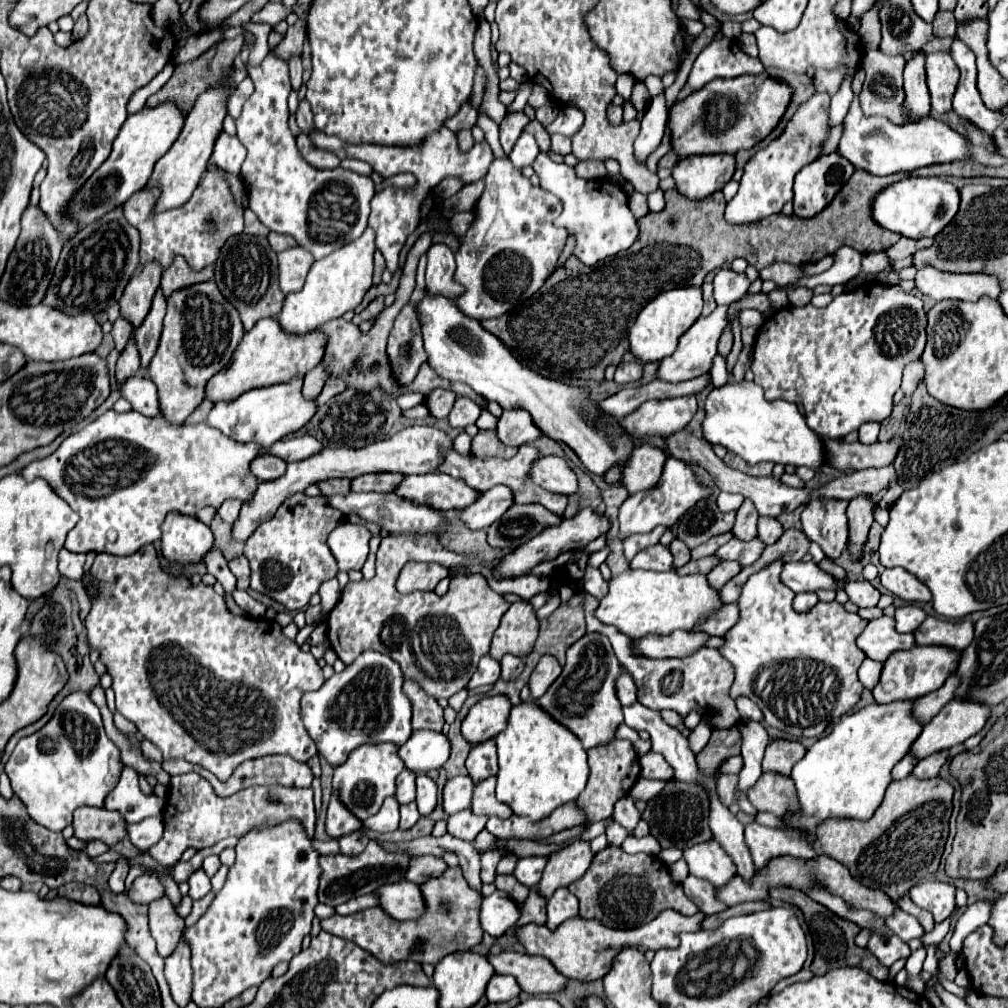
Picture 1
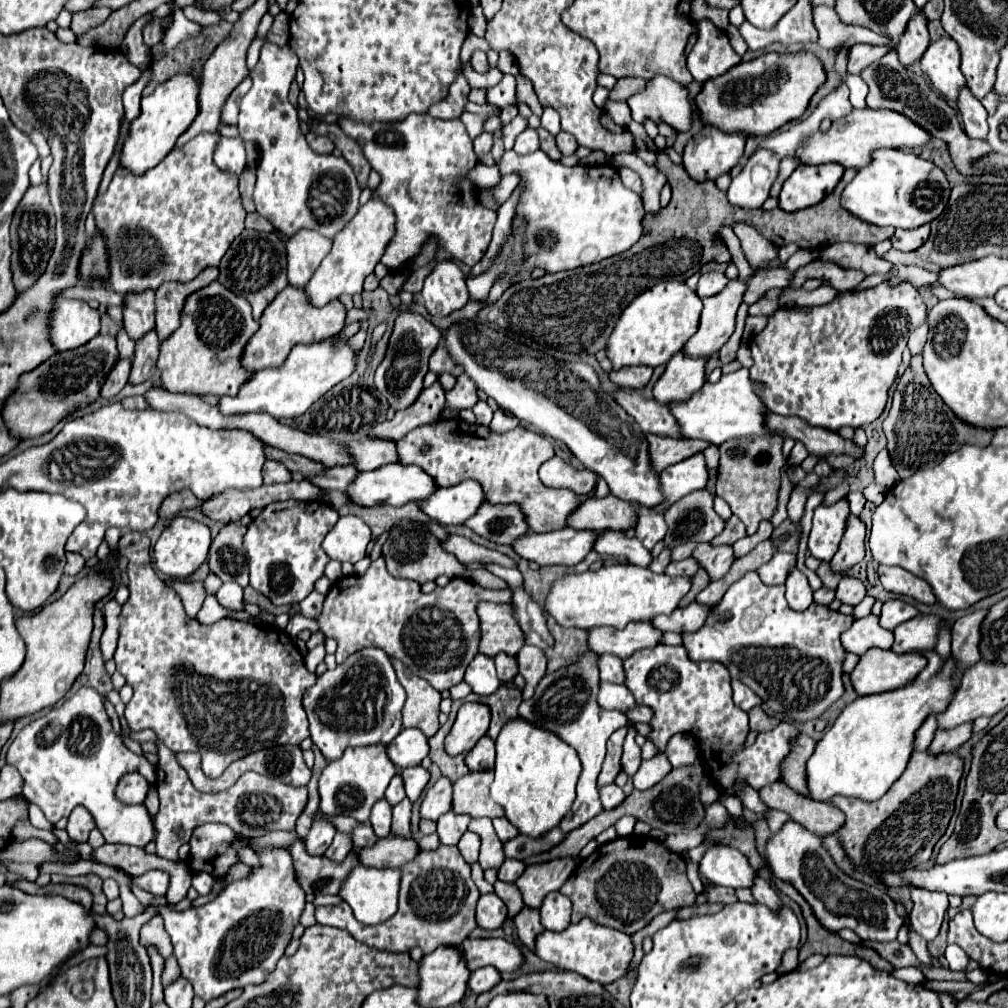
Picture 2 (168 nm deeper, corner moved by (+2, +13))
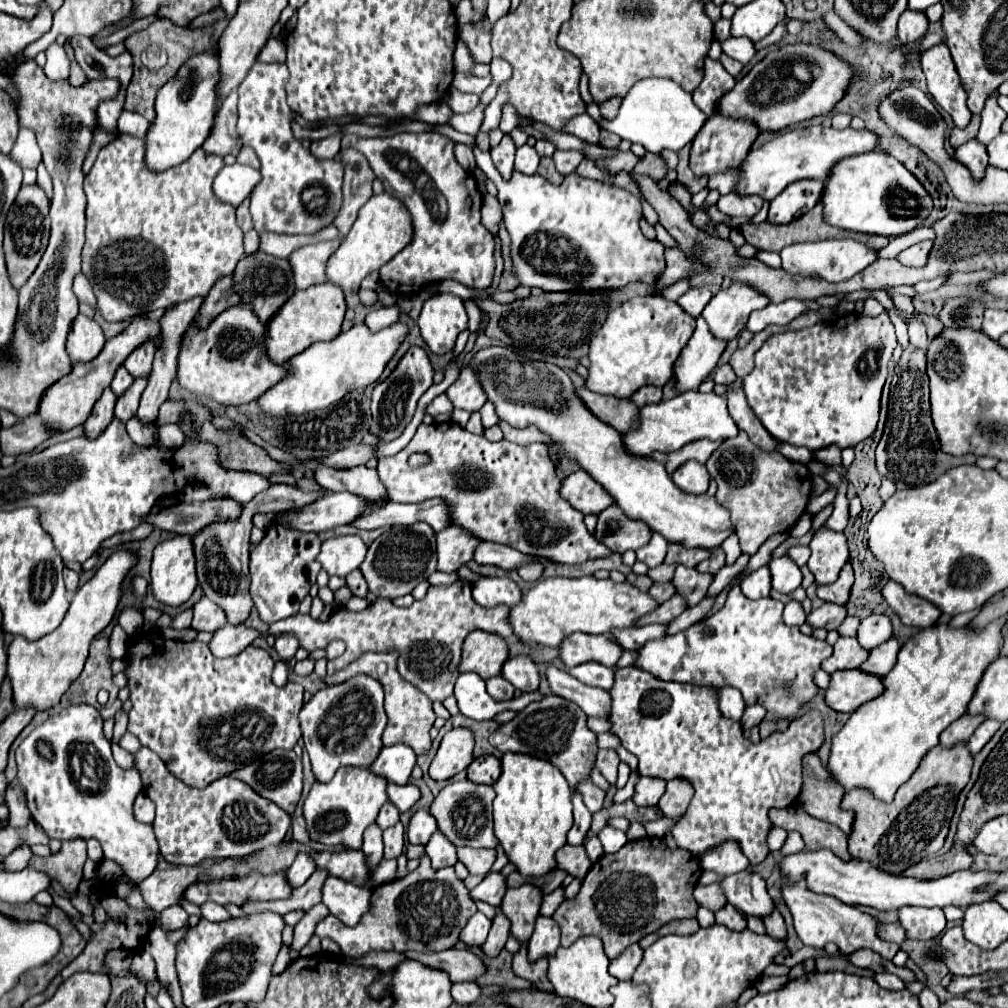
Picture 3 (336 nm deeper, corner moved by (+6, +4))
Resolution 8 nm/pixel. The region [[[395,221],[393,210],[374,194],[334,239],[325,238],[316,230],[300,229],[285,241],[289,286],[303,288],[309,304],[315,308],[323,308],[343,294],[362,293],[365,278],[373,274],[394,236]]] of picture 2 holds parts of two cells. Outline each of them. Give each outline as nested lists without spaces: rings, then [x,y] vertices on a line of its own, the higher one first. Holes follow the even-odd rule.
[[[375,194],[364,206],[360,206],[356,216],[336,233],[331,250],[303,287],[309,304],[315,308],[323,308],[328,302],[333,302],[343,294],[353,296],[362,293],[365,278],[373,274],[376,265],[381,262],[381,256],[384,255],[388,242],[394,236],[395,221],[393,210]]]
[[[300,229],[285,241],[287,255],[287,279],[289,286],[303,288],[314,275],[328,251],[333,239],[325,238],[316,230]]]

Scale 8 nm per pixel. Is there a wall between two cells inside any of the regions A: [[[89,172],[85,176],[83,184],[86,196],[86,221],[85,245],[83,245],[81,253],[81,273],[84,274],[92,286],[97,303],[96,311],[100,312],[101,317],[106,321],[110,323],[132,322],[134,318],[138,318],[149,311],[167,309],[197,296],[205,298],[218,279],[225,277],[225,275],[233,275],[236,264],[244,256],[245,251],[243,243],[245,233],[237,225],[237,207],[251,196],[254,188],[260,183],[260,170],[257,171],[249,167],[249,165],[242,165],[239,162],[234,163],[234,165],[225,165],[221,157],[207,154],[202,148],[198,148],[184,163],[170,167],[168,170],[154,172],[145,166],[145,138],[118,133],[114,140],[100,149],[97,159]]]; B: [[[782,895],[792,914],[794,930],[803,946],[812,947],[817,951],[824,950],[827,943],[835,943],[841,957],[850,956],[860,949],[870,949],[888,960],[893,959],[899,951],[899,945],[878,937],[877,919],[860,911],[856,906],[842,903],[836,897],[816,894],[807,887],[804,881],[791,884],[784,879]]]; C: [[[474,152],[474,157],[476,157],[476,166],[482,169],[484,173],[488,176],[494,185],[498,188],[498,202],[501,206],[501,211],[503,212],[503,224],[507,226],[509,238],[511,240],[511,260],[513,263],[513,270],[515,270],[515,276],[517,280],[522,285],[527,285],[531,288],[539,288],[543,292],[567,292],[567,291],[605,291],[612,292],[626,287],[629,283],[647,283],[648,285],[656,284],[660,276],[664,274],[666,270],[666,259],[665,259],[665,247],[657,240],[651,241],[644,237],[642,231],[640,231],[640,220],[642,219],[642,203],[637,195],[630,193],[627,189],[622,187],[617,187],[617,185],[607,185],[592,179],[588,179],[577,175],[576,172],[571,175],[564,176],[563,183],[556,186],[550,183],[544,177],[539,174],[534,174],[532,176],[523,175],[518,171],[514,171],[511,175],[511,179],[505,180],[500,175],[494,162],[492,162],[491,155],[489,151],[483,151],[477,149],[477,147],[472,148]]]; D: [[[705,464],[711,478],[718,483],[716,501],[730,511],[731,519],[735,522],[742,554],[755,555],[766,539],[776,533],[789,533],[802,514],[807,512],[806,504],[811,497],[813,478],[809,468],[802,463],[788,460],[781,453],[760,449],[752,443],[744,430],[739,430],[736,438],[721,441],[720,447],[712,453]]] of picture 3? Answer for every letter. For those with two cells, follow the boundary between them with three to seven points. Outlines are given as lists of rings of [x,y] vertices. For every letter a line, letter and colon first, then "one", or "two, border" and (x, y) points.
A: two, border (225, 166), (213, 178), (212, 191), (222, 202), (229, 203), (236, 208)
B: one
C: one
D: one

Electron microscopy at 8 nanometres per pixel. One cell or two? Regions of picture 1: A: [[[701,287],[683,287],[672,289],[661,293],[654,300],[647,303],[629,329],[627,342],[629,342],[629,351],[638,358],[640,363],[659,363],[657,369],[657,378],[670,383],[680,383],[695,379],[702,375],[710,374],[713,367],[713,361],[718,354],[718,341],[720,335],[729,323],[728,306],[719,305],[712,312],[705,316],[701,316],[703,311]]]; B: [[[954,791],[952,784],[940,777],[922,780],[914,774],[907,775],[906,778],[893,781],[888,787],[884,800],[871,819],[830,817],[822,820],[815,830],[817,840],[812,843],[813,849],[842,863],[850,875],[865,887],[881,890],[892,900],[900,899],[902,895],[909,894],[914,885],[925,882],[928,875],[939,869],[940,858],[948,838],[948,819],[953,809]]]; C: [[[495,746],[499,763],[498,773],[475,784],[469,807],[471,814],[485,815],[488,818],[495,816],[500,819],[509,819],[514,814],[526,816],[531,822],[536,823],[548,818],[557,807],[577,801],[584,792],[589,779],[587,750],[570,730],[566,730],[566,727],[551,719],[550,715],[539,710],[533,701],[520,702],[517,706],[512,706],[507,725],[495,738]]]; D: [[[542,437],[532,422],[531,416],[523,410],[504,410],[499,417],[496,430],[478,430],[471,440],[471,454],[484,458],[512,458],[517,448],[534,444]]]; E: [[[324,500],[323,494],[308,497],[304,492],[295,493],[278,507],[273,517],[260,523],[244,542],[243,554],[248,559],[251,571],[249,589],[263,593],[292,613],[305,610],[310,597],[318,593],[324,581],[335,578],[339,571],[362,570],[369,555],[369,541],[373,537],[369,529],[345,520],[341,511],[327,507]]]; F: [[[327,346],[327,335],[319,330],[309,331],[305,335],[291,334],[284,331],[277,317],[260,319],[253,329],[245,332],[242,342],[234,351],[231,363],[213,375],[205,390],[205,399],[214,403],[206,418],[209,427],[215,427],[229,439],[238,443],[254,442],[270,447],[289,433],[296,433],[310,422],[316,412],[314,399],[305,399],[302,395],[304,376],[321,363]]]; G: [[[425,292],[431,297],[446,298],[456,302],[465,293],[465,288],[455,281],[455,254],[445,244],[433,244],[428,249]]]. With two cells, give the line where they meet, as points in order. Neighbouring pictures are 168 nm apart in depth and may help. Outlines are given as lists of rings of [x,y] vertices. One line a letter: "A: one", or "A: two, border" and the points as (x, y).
A: two, border (700, 315), (680, 337), (675, 351), (670, 356), (666, 356), (659, 364)
B: one
C: two, border (496, 776), (494, 796), (513, 813)
D: two, border (496, 430), (497, 437), (503, 443), (517, 447)
E: two, border (345, 520), (340, 522), (326, 539), (326, 545), (339, 570)
F: two, border (303, 377), (295, 375), (286, 381), (250, 388), (231, 400), (219, 400), (215, 404)
G: one

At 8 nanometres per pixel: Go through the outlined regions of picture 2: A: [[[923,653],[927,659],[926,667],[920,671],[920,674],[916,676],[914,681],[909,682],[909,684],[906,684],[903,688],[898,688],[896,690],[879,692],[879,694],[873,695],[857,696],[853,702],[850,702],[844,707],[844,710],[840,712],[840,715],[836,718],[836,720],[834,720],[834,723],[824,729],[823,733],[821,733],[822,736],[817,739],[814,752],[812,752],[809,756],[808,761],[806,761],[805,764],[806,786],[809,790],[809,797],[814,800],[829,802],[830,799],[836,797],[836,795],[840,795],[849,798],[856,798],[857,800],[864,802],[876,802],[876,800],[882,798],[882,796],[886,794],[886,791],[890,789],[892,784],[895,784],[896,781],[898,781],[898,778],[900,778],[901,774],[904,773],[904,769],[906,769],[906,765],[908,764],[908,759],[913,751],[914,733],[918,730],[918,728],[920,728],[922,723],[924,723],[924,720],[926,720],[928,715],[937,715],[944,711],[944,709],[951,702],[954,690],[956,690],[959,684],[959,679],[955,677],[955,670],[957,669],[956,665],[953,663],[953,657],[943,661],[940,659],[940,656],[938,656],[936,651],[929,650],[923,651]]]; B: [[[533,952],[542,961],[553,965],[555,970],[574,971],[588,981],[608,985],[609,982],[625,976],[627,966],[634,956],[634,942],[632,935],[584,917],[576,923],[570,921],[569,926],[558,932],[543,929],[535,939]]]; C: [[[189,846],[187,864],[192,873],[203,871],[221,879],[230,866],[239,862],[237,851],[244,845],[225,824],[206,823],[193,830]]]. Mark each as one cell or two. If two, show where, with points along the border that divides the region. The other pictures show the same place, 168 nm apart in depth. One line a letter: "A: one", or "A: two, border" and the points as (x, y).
A: one
B: one
C: one

